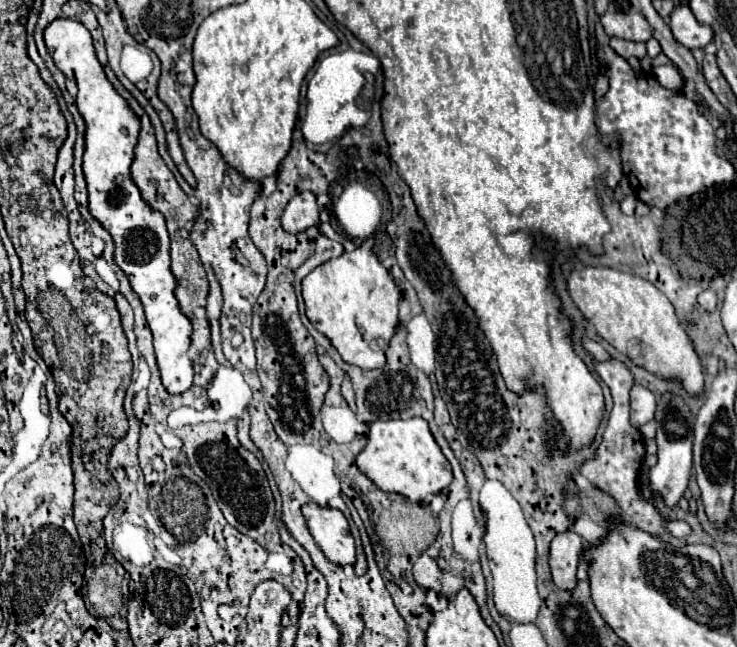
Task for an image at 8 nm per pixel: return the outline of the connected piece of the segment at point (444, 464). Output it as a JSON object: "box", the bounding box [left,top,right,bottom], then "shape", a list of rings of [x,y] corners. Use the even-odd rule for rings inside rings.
{"box":[357,417,453,501],"shape":[[[421,417],[371,423],[367,445],[359,453],[357,465],[379,489],[405,495],[411,501],[423,501],[429,493],[441,493],[453,481],[453,469]]]}

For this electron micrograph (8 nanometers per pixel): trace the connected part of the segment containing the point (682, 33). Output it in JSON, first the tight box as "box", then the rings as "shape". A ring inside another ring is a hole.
{"box":[669,5,713,49],"shape":[[[685,5],[673,9],[669,17],[669,27],[673,31],[675,41],[687,49],[705,49],[713,41],[713,29],[709,25],[699,23],[693,11]]]}

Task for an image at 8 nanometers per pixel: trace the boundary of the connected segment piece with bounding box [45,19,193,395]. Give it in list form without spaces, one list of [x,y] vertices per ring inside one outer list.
[[[57,19],[45,29],[45,43],[55,65],[69,79],[75,79],[79,87],[77,109],[87,125],[83,171],[89,189],[89,211],[115,239],[115,263],[125,271],[133,291],[145,307],[163,385],[173,395],[183,393],[193,385],[193,363],[187,357],[193,325],[189,317],[183,315],[175,297],[177,279],[171,273],[171,247],[165,217],[151,209],[131,179],[133,151],[141,129],[139,117],[109,83],[85,25],[73,19]]]

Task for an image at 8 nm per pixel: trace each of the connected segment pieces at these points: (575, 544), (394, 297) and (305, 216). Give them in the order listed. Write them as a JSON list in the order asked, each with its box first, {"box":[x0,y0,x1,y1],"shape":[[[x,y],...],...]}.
[{"box":[549,531,589,591],"shape":[[[575,531],[559,533],[551,543],[549,565],[553,581],[563,591],[573,591],[577,585],[577,565],[589,543]]]},{"box":[301,239,401,369],"shape":[[[373,239],[363,241],[351,253],[343,253],[315,267],[301,285],[309,321],[331,341],[343,361],[361,369],[381,369],[385,365],[385,351],[399,323],[401,293],[373,253]]]},{"box":[281,191,319,233],"shape":[[[303,191],[289,201],[281,217],[281,225],[287,233],[301,233],[319,223],[319,207],[311,191]]]}]

